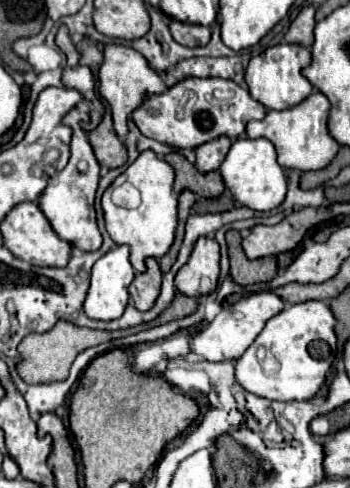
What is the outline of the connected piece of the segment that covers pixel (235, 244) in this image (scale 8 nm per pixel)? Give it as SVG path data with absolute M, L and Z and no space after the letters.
M227 232L227 246L229 246L229 260L231 260L231 278L241 284L255 284L255 282L269 282L277 274L277 260L273 256L249 260L241 248L239 232Z

